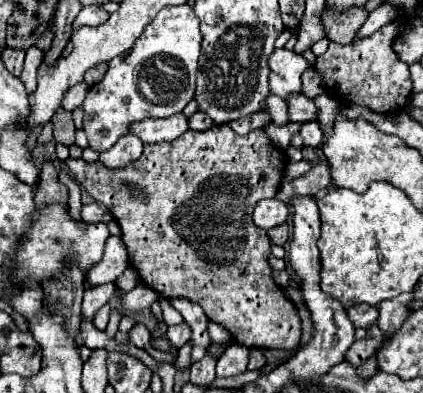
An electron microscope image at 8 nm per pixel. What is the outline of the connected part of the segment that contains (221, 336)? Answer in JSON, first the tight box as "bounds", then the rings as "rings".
{"bounds":[208,322,232,344],"rings":[[[208,322],[208,334],[210,334],[210,340],[216,342],[216,344],[220,344],[220,342],[230,342],[230,340],[232,340],[230,332],[228,332],[224,326],[214,324],[214,322]]]}

